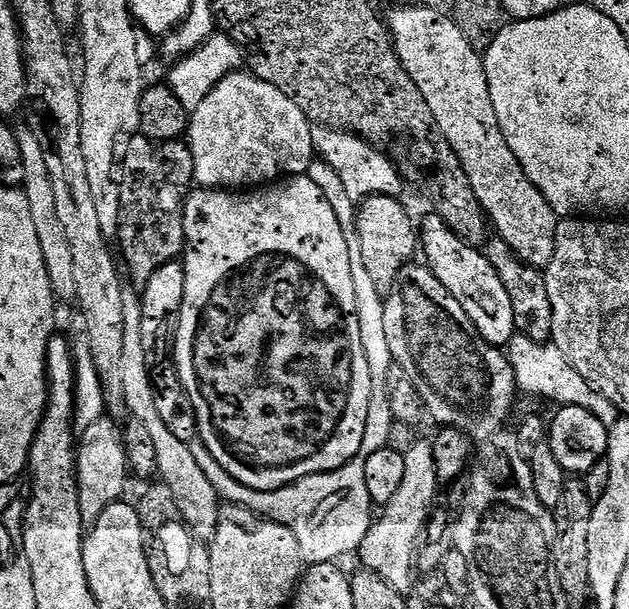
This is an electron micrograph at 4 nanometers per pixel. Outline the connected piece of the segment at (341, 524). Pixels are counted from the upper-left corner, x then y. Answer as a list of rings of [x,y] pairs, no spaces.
[[[316,158],[312,165],[309,166],[306,175],[316,183],[318,190],[322,190],[322,194],[326,194],[326,202],[330,202],[330,206],[334,206],[334,214],[338,214],[338,222],[346,234],[346,246],[350,250],[350,274],[354,278],[354,298],[358,302],[358,322],[362,330],[362,350],[366,350],[366,362],[370,362],[370,378],[372,379],[370,414],[366,414],[366,434],[362,438],[360,452],[346,466],[342,466],[333,472],[323,472],[317,476],[307,476],[296,484],[287,484],[284,488],[279,488],[276,492],[259,492],[250,486],[242,486],[242,482],[238,482],[233,476],[226,474],[226,470],[222,470],[222,466],[218,464],[218,458],[214,458],[214,454],[210,454],[208,447],[199,438],[192,441],[191,447],[199,469],[209,478],[210,485],[212,485],[220,498],[223,498],[230,504],[240,504],[244,508],[251,509],[252,512],[257,512],[260,516],[266,516],[269,520],[276,520],[282,526],[289,528],[294,534],[294,538],[298,538],[298,544],[305,561],[309,565],[313,565],[340,562],[343,561],[343,556],[348,556],[351,552],[352,555],[359,553],[360,544],[364,541],[366,534],[371,530],[374,523],[374,512],[372,516],[374,503],[369,490],[366,488],[366,462],[375,451],[388,447],[387,439],[393,422],[392,411],[390,410],[390,394],[388,393],[388,379],[390,378],[390,370],[394,366],[394,361],[390,354],[390,341],[386,339],[386,322],[384,321],[385,297],[378,290],[378,286],[374,286],[370,273],[366,271],[366,265],[362,262],[362,245],[358,243],[358,230],[356,229],[357,205],[350,198],[350,194],[346,194],[346,189],[342,187],[342,178],[338,178],[338,174],[334,174],[334,170],[325,160]]]

